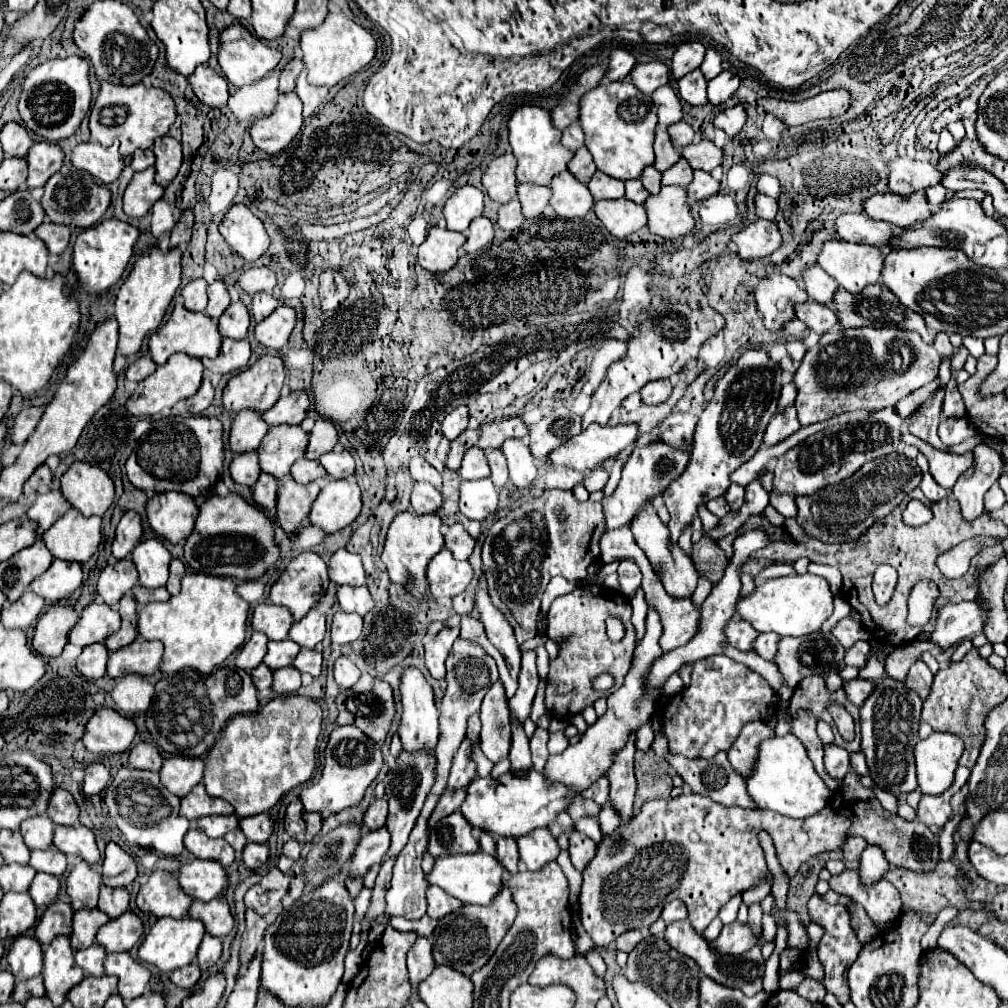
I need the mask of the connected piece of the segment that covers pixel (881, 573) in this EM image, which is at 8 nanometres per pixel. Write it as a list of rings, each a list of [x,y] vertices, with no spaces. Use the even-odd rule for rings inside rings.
[[[879,565],[877,567],[872,590],[878,605],[884,606],[890,601],[894,589],[896,589],[897,578],[897,571],[893,567],[889,565]]]

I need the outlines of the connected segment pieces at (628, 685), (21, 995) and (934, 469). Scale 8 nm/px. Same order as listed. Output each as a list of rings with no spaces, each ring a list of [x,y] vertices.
[[[648,609],[646,633],[640,639],[640,643],[636,645],[632,665],[630,665],[630,671],[624,679],[624,685],[608,697],[608,711],[602,717],[598,717],[598,721],[594,725],[588,727],[588,731],[582,735],[582,739],[576,745],[568,745],[568,749],[562,755],[550,755],[548,747],[546,747],[548,745],[548,731],[542,727],[536,727],[534,735],[530,739],[532,763],[534,763],[536,771],[542,771],[546,765],[544,773],[550,781],[558,781],[558,783],[574,787],[576,791],[582,791],[588,785],[592,785],[598,777],[602,777],[606,773],[606,769],[610,769],[610,753],[614,753],[614,749],[622,749],[622,745],[626,743],[626,737],[630,737],[630,733],[638,731],[644,723],[650,721],[650,717],[656,711],[656,701],[662,695],[662,689],[646,689],[646,685],[644,685],[646,673],[650,671],[650,665],[658,657],[662,657],[662,647],[658,645],[660,635],[662,635],[662,623],[658,619],[658,611]]]
[[[42,975],[38,977],[32,977],[32,979],[26,979],[26,981],[20,981],[16,983],[14,987],[14,993],[12,993],[12,1001],[18,1001],[18,1003],[26,1003],[30,997],[44,997],[44,985],[42,985]]]
[[[905,424],[900,428],[900,432],[904,444],[915,445],[918,447],[918,451],[928,459],[930,475],[944,489],[952,489],[956,479],[972,465],[972,453],[956,455],[956,453],[950,453],[950,451],[934,449],[932,445],[924,443],[924,441],[908,432]]]

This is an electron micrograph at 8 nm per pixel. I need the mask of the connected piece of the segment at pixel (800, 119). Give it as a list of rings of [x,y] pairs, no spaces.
[[[834,89],[798,103],[782,99],[760,99],[758,105],[762,105],[766,113],[782,119],[786,125],[804,125],[814,119],[844,115],[850,107],[850,93],[846,89]]]

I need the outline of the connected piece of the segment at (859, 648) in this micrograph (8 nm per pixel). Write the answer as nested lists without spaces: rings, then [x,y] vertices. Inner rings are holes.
[[[858,641],[852,649],[848,649],[848,651],[846,651],[844,663],[846,663],[846,665],[852,665],[852,667],[862,669],[862,667],[866,665],[868,653],[870,653],[870,645],[868,645],[866,641]]]

